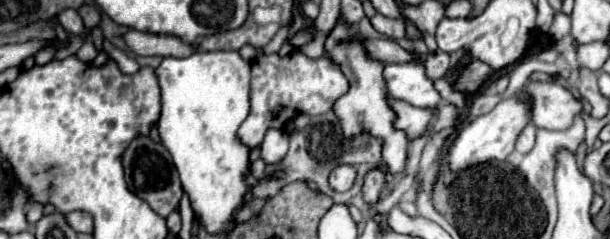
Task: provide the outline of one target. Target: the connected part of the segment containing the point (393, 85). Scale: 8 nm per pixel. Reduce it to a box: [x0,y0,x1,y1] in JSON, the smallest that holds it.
[384,62,442,108]

